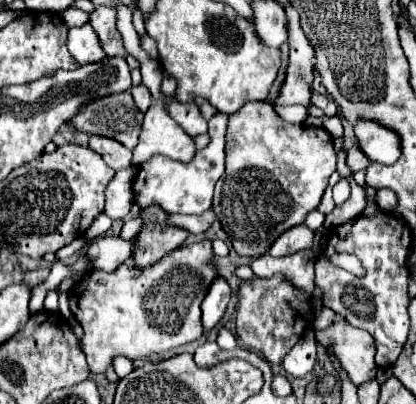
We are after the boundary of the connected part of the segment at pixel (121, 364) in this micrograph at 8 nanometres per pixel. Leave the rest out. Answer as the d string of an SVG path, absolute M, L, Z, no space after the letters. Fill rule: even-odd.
M116 356L116 358L112 360L112 368L114 368L114 372L116 372L118 378L124 378L128 372L132 372L132 362L130 362L128 358Z

